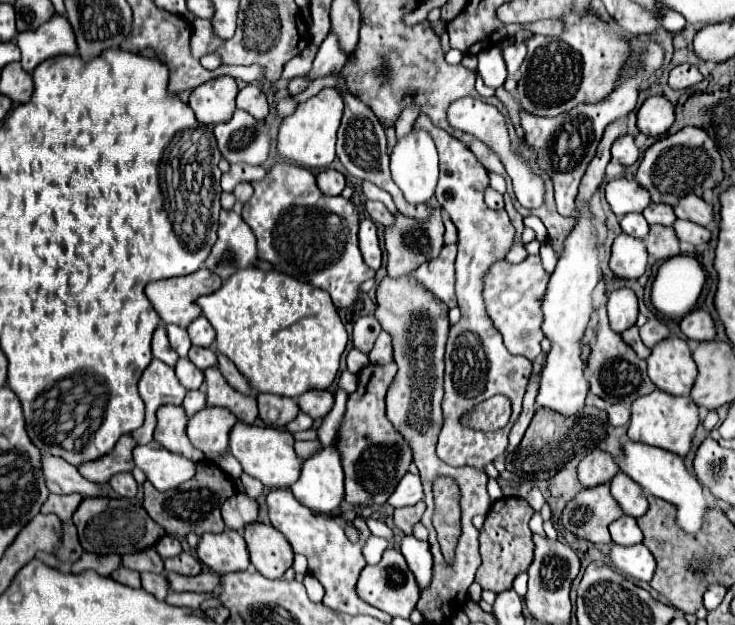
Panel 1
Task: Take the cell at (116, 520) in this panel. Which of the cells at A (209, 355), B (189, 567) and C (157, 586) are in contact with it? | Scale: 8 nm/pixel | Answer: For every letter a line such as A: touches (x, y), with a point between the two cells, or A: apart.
A: apart
B: apart
C: apart

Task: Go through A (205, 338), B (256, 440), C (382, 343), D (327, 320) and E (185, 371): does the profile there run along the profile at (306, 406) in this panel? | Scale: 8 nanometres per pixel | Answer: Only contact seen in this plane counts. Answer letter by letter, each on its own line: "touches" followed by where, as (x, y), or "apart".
A: apart
B: apart
C: apart
D: touches (311, 390)
E: apart

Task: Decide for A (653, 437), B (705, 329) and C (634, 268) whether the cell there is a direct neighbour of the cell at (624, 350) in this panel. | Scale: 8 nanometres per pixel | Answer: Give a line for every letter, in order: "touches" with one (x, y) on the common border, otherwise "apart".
A: touches (642, 396)
B: apart
C: apart

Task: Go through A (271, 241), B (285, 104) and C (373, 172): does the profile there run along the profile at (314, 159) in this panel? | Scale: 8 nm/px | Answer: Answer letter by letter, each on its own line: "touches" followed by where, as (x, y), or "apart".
A: touches (297, 165)
B: touches (289, 114)
C: touches (340, 119)

